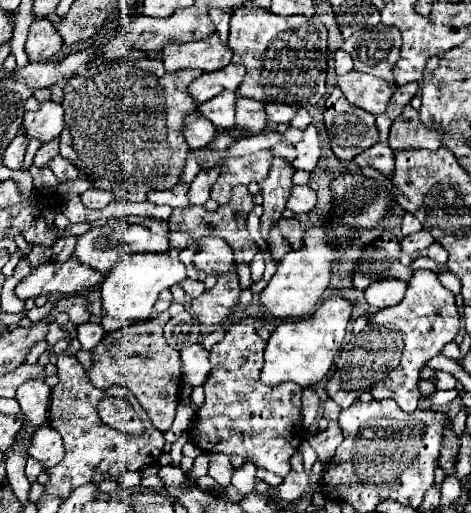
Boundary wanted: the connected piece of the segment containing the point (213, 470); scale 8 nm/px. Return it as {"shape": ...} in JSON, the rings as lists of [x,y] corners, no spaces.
{"shape":[[[216,454],[216,456],[208,456],[208,458],[210,458],[210,470],[208,470],[208,474],[226,490],[230,486],[230,478],[234,474],[234,468],[230,464],[230,456]]]}

